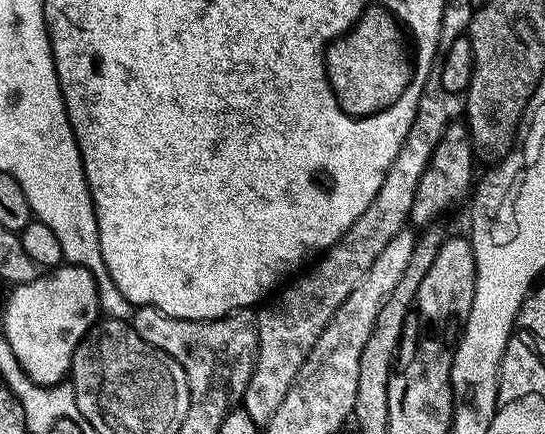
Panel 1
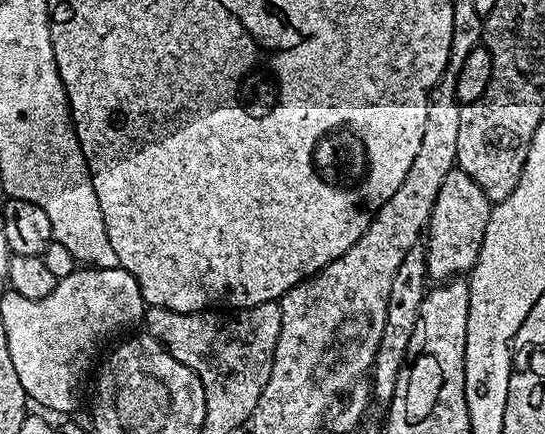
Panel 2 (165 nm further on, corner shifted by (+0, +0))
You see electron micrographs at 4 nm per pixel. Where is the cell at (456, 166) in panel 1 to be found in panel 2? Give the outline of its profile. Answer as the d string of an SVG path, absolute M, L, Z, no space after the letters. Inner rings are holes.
M458 167L446 174L442 190L438 190L438 198L434 198L434 210L430 210L426 229L428 245L423 245L422 248L428 275L433 281L443 282L471 273L482 250L482 241L493 207L493 201L486 198L482 188L478 186L478 182L474 182L474 178L470 178L470 174Z

